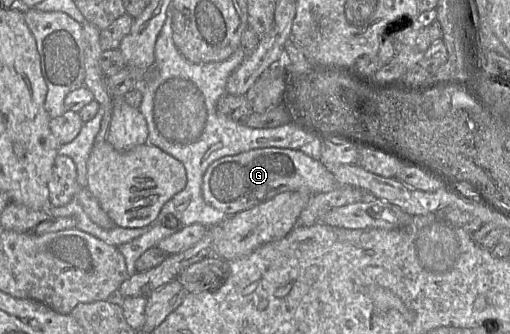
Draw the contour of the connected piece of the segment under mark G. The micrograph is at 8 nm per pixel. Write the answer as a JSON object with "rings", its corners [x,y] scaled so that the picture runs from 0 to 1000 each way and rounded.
{"rings":[[[524,440],[494,446],[420,482],[402,512],[396,587],[404,608],[455,647],[559,572],[639,578],[667,557],[633,488],[588,449]]]}

